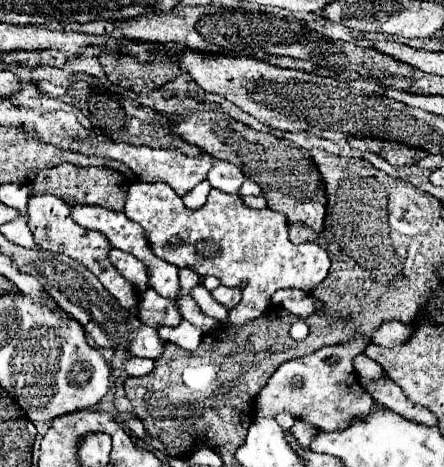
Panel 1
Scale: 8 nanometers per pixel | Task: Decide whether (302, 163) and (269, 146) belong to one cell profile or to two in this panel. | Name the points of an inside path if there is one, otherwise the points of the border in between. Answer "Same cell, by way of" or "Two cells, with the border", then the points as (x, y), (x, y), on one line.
Same cell, by way of (283, 160)

